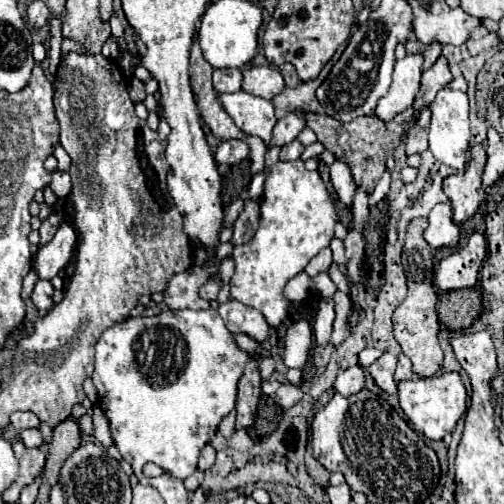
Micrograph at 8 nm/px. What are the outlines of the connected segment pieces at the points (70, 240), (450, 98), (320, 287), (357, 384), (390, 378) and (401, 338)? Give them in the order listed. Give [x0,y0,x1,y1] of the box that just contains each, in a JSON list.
[[32,223,76,279],[428,87,470,169],[313,272,337,298],[334,365,364,397],[368,353,398,393],[392,219,442,377]]

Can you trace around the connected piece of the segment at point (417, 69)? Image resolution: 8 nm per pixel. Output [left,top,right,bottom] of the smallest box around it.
[376,53,424,121]

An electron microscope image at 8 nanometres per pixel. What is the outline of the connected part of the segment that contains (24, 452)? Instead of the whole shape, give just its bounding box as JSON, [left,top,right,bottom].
[10,437,44,485]

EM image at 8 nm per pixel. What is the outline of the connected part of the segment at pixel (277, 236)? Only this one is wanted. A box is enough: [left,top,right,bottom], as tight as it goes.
[230,159,338,329]

